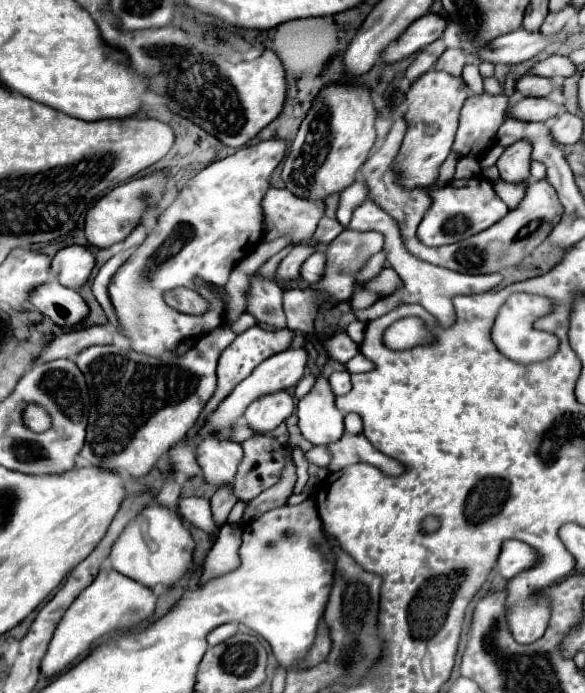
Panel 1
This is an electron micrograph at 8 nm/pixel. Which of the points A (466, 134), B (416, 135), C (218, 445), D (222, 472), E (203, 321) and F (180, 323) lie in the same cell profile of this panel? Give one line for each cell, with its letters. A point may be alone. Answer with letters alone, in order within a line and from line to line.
A
B
C D
E F

